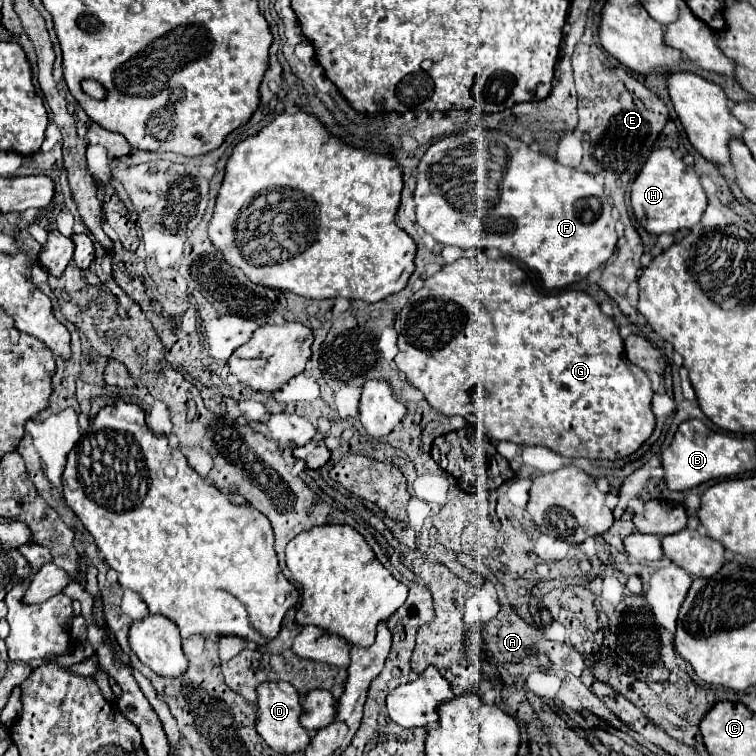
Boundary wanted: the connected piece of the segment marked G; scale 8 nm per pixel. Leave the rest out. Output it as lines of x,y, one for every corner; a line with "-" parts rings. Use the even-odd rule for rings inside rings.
480,253
478,257
462,257
450,265
444,265
436,275
428,277
424,281
424,287
420,291
416,291
412,295
412,299
404,305
404,309
398,313
396,317
396,331
398,331
398,355
394,359
396,367
406,375
406,381
410,385
414,385
416,389
420,389
426,397
426,401
436,407
438,411
442,411
444,415
462,415
470,425
474,425
476,429
483,429
487,437
494,441
512,441
516,445
544,445
564,457
590,457
590,459
620,459
620,457
628,457
632,455
654,431
654,413
652,413
652,383
646,375
646,371
642,371
640,367
632,365
630,361
626,361
624,357
624,341
618,333
616,323
612,321
612,317
604,315
598,307
598,303
584,291
572,291
572,289
564,289
564,291
556,291
556,293
544,293
534,289
530,283
514,283
514,263
508,259
490,259
484,253
-
472,385
482,385
482,387
492,387
492,385
500,385
500,409
498,409
498,417
496,417
496,397
492,397
492,393
474,393
-
472,403
474,407
486,409
486,413
476,413
472,411

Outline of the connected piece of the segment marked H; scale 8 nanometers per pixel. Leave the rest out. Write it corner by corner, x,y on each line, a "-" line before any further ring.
668,147
652,151
652,155
648,157
642,171
632,183
630,199
632,199
632,209
636,219
648,233
654,235
674,233
678,229
692,229
700,221
708,201
694,167
686,165

